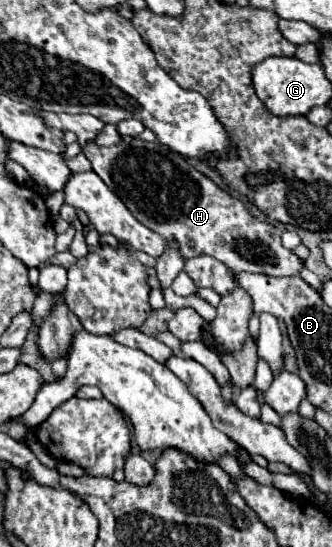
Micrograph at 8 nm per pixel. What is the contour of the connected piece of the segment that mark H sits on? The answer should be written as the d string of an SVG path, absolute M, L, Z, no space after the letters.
M132 139L132 143L128 145L98 147L94 141L90 141L84 149L84 155L90 159L92 169L100 175L100 179L124 201L130 213L142 225L162 235L166 243L176 241L184 259L204 253L222 261L228 269L236 273L250 271L250 273L266 273L266 275L298 275L298 271L302 269L302 261L296 255L292 255L290 249L282 247L280 229L252 217L240 199L232 197L228 191L214 185L206 175L196 171L192 165L188 165L188 161L182 155L170 151L166 145L158 141L148 143L142 139Z

